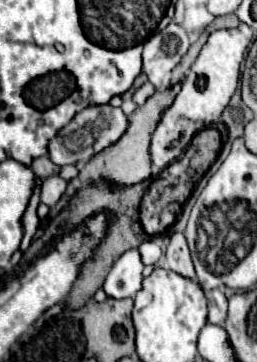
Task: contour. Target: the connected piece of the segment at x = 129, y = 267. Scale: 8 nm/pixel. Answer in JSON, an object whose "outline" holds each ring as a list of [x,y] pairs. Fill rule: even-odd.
{"outline":[[[136,250],[124,252],[104,280],[104,292],[110,298],[132,298],[142,286],[142,268],[140,256]]]}

